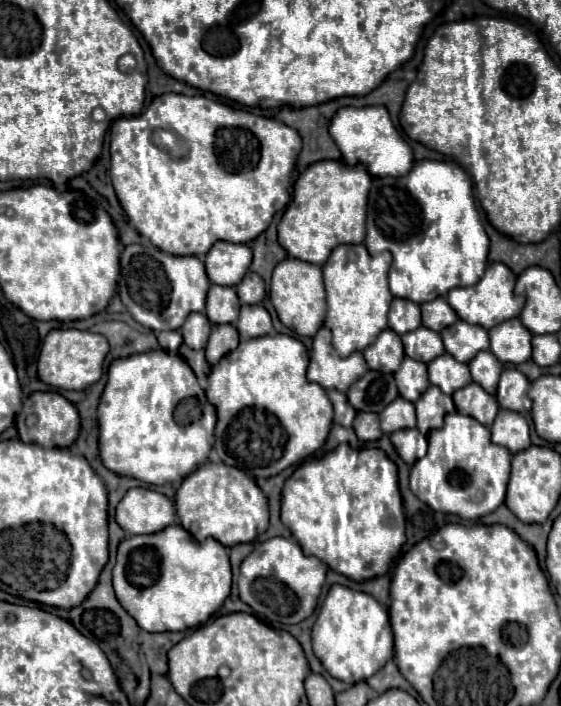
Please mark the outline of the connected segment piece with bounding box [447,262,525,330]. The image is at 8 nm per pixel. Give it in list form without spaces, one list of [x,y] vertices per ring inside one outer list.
[[[493,262],[487,266],[485,276],[475,284],[475,286],[467,286],[467,288],[453,288],[449,290],[449,304],[451,308],[457,312],[457,316],[469,324],[479,324],[483,328],[493,328],[497,324],[501,324],[501,320],[511,320],[517,318],[521,312],[525,298],[520,295],[513,294],[515,288],[515,274],[501,262]]]

